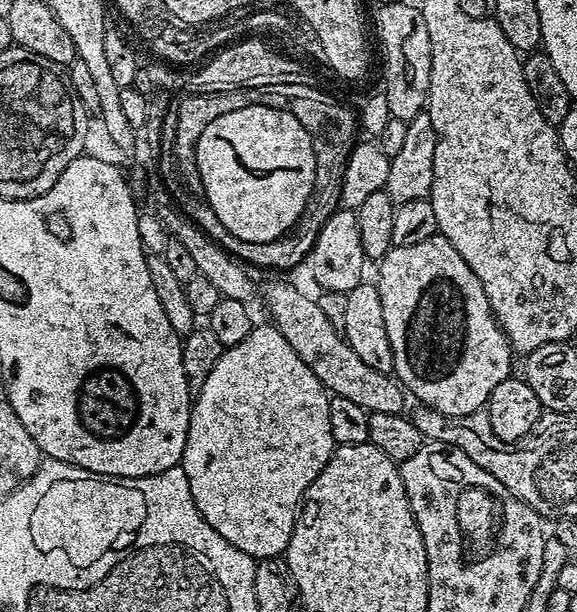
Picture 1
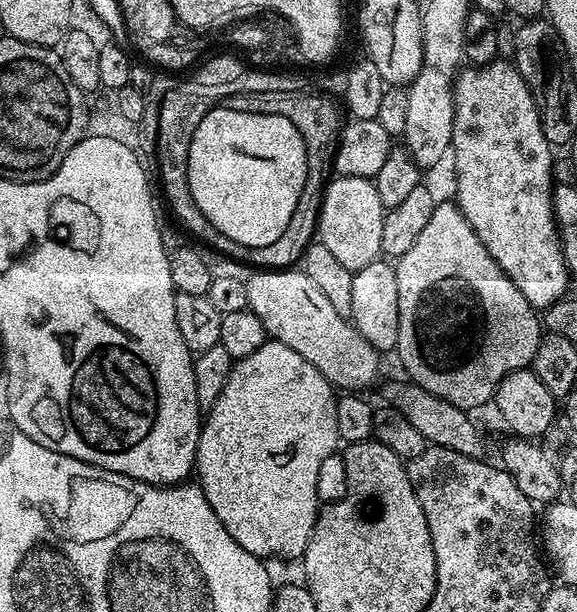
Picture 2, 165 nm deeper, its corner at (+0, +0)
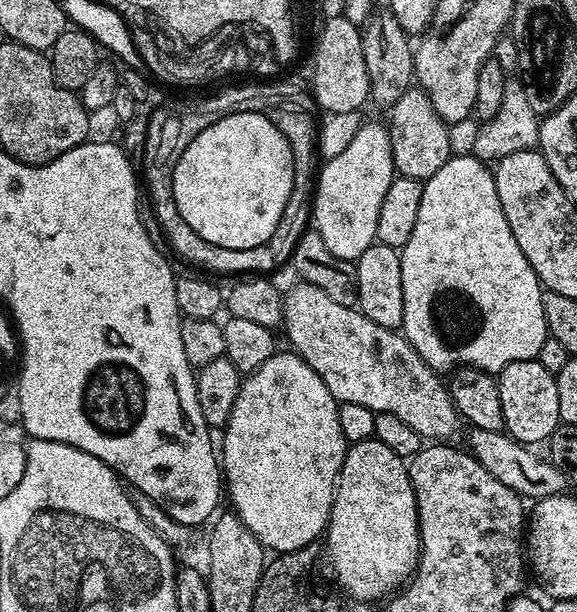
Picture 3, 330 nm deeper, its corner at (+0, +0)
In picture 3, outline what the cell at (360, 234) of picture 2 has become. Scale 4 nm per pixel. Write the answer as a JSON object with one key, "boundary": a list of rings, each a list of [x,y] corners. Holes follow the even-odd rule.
{"boundary":[[[365,119],[350,146],[338,158],[323,161],[312,202],[311,223],[336,257],[354,262],[370,245],[377,243],[378,214],[396,175],[387,123],[379,124],[376,120]]]}

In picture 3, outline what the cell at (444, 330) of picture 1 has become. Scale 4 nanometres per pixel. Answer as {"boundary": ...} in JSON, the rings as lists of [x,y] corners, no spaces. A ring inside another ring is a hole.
{"boundary":[[[456,154],[438,174],[424,181],[414,234],[399,253],[404,295],[402,335],[435,372],[448,374],[467,366],[498,374],[510,362],[539,357],[542,342],[550,338],[542,310],[545,289],[510,234],[510,222],[498,202],[496,178],[487,163],[471,154]]]}

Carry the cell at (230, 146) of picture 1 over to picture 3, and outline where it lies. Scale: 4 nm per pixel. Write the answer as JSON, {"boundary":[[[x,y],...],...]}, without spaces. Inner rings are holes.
{"boundary":[[[239,112],[224,116],[218,122],[206,126],[206,130],[202,130],[202,134],[198,134],[198,138],[194,138],[190,146],[186,146],[182,158],[178,158],[178,166],[174,166],[172,185],[174,186],[174,202],[178,202],[178,214],[186,218],[187,224],[194,229],[194,234],[206,238],[206,242],[214,242],[214,246],[226,246],[230,250],[250,250],[254,246],[267,244],[282,218],[282,210],[286,210],[286,202],[290,202],[290,194],[294,186],[295,165],[290,142],[286,142],[282,130],[274,126],[271,115],[264,112]]]}

